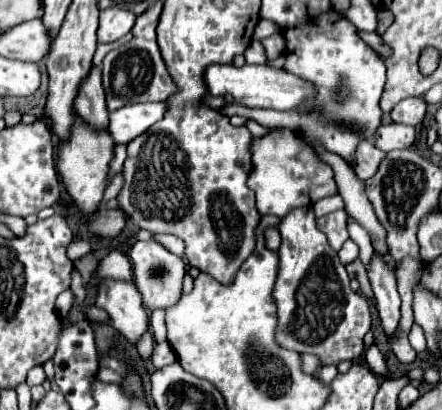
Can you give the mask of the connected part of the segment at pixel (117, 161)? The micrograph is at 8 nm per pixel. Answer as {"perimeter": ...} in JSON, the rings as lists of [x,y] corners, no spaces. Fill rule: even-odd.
{"perimeter":[[[117,145],[117,147],[115,147],[115,159],[111,161],[111,163],[113,163],[113,165],[111,165],[113,169],[109,171],[109,175],[107,178],[107,186],[111,182],[113,175],[121,171],[121,167],[123,167],[123,161],[125,161],[125,147],[121,147],[121,145]]]}

